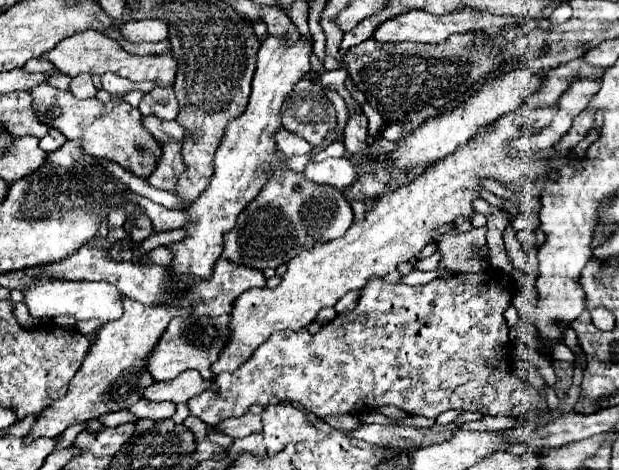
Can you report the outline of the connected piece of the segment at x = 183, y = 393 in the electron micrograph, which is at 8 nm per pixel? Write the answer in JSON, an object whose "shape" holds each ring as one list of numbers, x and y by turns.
{"shape":[[186,370,168,382,154,382,150,388,146,388,144,398,154,402,180,404,202,394,204,390,214,390,214,388,216,388,214,382,202,380,202,376,196,370]]}

